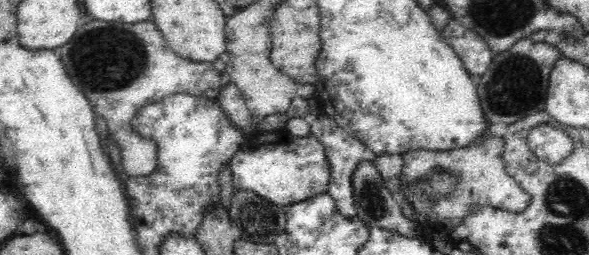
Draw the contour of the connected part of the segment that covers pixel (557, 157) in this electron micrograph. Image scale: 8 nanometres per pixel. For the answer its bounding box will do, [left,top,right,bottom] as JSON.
[526,124,573,165]

